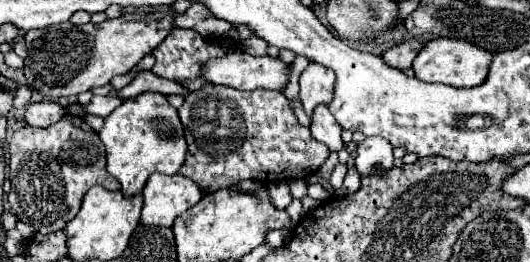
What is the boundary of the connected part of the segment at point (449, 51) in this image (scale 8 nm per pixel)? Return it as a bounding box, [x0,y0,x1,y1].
[413,39,491,87]

